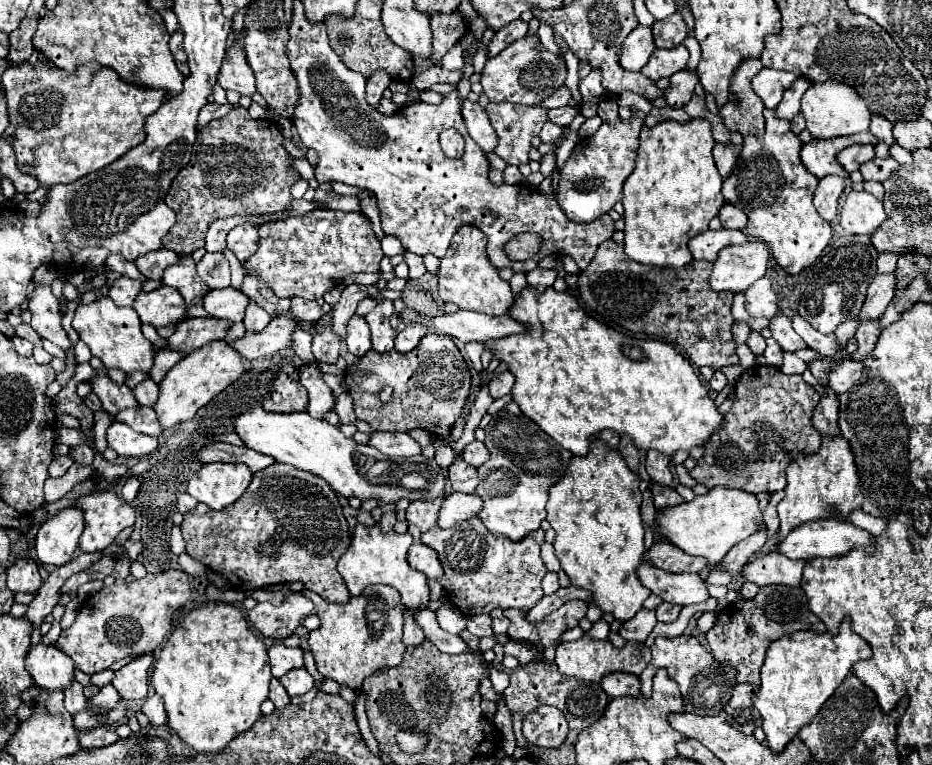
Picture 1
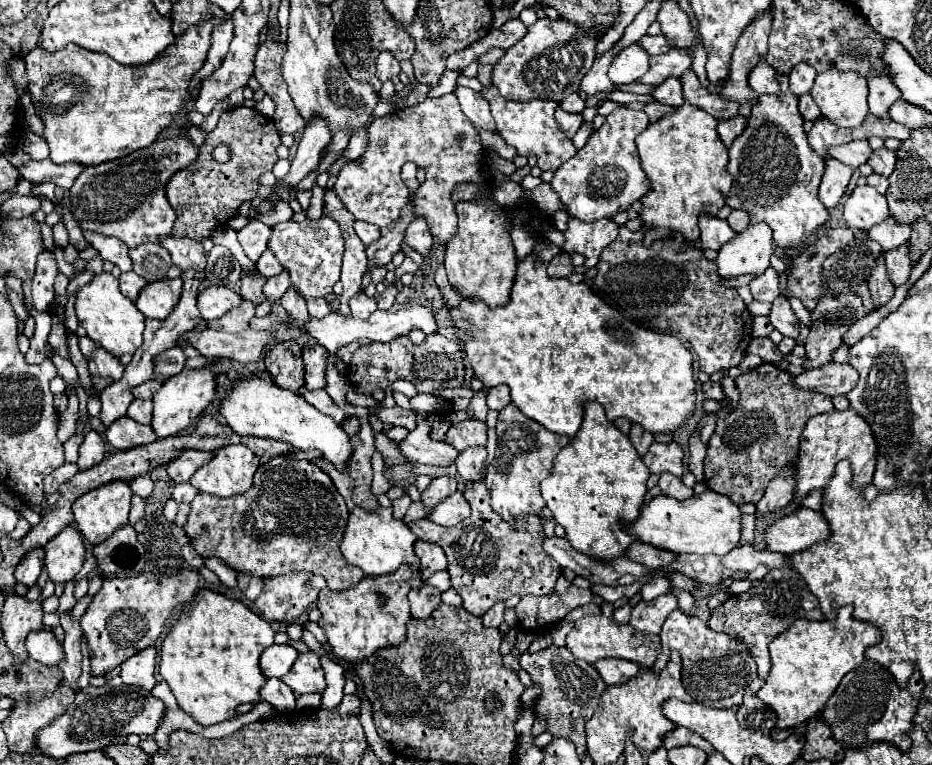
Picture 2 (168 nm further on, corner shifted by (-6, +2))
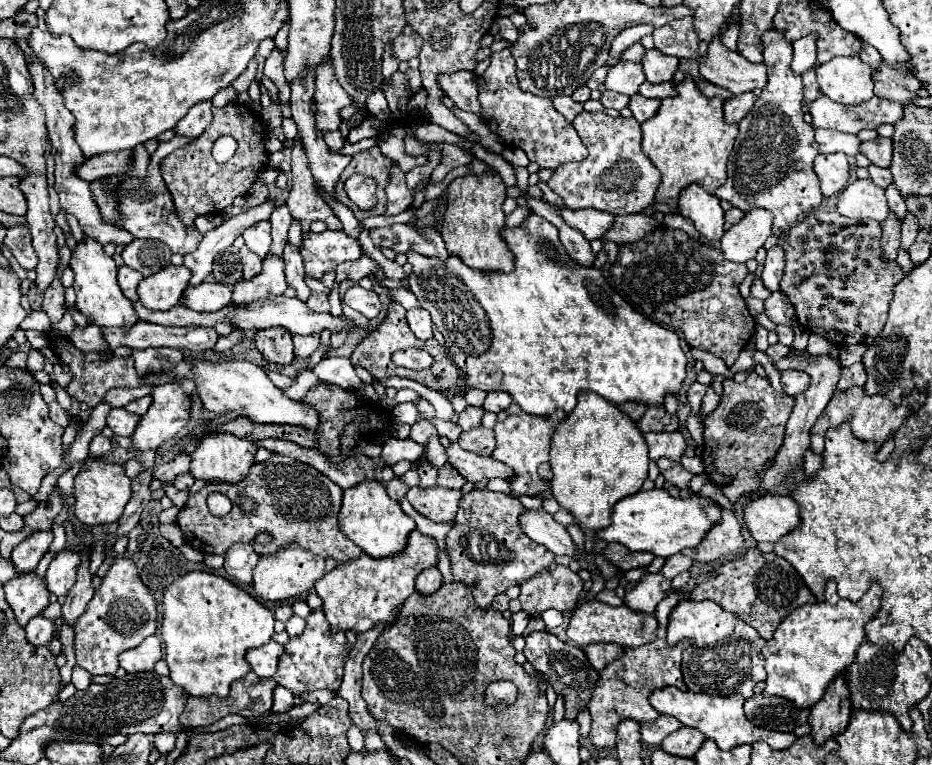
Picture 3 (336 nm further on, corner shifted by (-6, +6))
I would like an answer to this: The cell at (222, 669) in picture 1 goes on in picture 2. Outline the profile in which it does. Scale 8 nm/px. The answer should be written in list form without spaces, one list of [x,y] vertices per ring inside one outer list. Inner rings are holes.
[[[202,589],[194,597],[194,605],[188,611],[182,611],[178,623],[170,629],[162,643],[160,655],[160,677],[170,685],[178,705],[202,727],[228,721],[236,717],[236,707],[242,703],[258,703],[260,689],[266,683],[266,677],[260,669],[260,655],[264,649],[274,645],[274,631],[266,619],[252,613],[244,603],[232,601],[214,591]]]

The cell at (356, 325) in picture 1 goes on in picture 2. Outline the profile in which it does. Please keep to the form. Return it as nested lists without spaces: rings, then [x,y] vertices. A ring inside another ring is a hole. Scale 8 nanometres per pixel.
[[[358,293],[350,299],[350,311],[356,319],[368,319],[376,311],[376,301],[364,293]]]

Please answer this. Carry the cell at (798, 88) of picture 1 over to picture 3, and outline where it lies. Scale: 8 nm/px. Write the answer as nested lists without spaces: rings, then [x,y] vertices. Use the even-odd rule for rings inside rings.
[[[816,33],[800,37],[794,45],[794,59],[792,59],[792,69],[802,75],[804,71],[812,69],[816,63]]]

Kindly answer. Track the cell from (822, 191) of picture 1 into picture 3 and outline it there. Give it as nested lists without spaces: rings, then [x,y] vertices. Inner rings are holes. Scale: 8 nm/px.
[[[844,153],[818,155],[814,159],[814,171],[822,185],[822,195],[830,197],[840,193],[848,185],[848,159]]]

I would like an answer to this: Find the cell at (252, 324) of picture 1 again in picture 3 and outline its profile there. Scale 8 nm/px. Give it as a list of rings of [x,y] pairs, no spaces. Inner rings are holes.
[[[242,247],[240,249],[240,259],[242,259],[242,265],[244,265],[244,279],[250,279],[250,277],[258,275],[258,271],[262,267],[262,257],[252,253],[248,247]]]

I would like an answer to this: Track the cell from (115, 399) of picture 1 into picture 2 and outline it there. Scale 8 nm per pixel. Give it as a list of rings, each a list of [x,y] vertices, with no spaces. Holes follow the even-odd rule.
[[[88,335],[80,337],[80,349],[82,349],[84,357],[88,359],[88,369],[90,369],[92,377],[108,377],[112,381],[120,379],[120,375],[124,371],[122,363],[114,355],[108,355],[104,349],[96,347]]]

